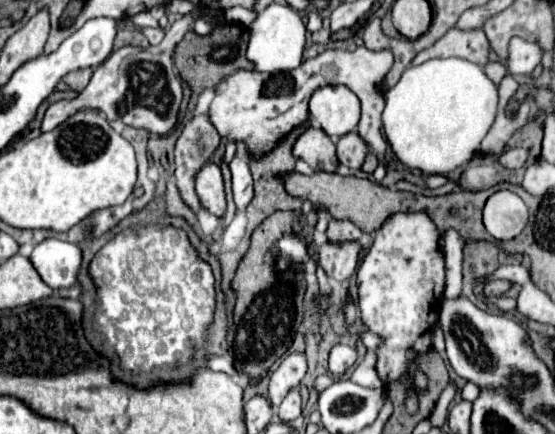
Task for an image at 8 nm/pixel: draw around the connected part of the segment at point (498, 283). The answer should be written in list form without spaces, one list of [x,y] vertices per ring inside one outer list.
[[[488,280],[484,286],[484,296],[500,296],[510,288],[508,280]]]

